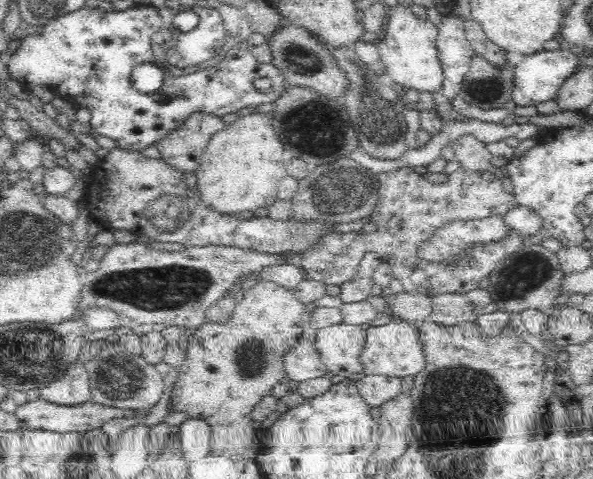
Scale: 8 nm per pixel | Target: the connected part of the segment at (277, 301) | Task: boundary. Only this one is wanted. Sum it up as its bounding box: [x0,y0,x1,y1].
[169,279,311,459]

